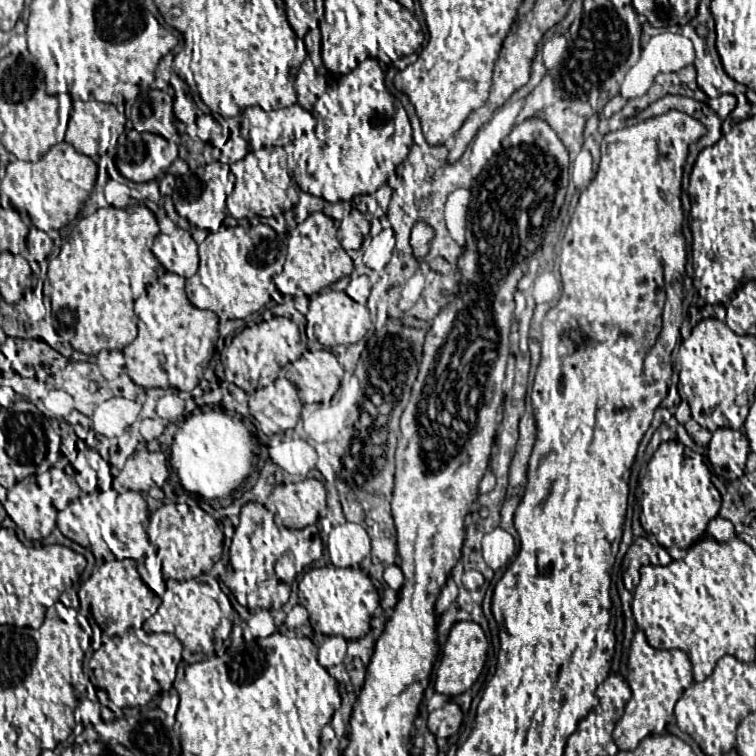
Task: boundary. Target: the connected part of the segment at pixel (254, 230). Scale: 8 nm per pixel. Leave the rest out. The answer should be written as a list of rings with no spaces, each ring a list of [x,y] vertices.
[[[227,216],[223,224],[236,228],[222,228],[220,232],[208,234],[200,244],[200,276],[196,274],[186,280],[188,300],[198,308],[212,310],[220,320],[246,318],[268,304],[268,300],[281,304],[287,295],[279,291],[274,278],[283,272],[286,238],[264,224],[248,228],[237,226],[239,221],[231,216]]]

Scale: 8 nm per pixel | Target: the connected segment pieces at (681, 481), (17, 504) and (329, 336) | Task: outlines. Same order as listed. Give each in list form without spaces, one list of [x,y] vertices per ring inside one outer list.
[[[670,440],[658,446],[647,468],[648,478],[640,482],[642,527],[664,548],[690,548],[706,532],[708,522],[718,516],[722,502],[704,458],[684,444]]]
[[[34,476],[16,482],[16,486],[8,492],[4,508],[16,526],[24,530],[28,540],[42,540],[56,526],[58,510],[52,506],[52,500],[38,488]]]
[[[324,290],[316,296],[312,296],[306,320],[308,320],[308,328],[312,328],[312,334],[316,336],[316,340],[326,348],[334,348],[338,344],[342,344],[342,346],[356,344],[358,340],[362,340],[366,336],[366,332],[372,326],[368,308],[350,300],[350,296],[346,292],[338,292],[338,290]]]

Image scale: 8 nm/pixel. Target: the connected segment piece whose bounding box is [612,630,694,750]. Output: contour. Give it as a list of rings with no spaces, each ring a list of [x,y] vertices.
[[[636,632],[632,638],[626,677],[632,696],[624,706],[622,718],[616,722],[612,738],[620,750],[634,750],[642,738],[661,734],[668,724],[675,721],[674,707],[682,692],[694,682],[692,664],[682,650],[656,650],[646,642],[644,632]]]

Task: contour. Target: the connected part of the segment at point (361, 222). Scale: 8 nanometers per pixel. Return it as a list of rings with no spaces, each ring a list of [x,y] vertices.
[[[352,210],[348,216],[344,216],[340,224],[340,242],[344,250],[358,250],[362,246],[362,240],[369,235],[370,223],[358,210]]]

